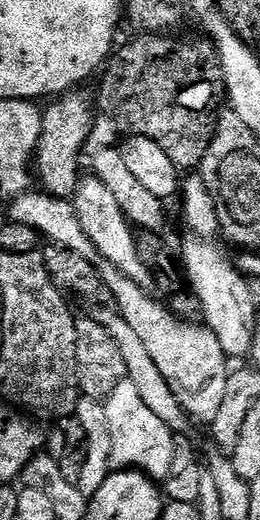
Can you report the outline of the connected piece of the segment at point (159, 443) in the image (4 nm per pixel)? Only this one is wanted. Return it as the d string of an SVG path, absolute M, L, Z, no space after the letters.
M127 380L114 388L104 407L110 420L111 465L143 470L149 478L162 480L166 472L170 472L170 463L174 461L174 431L146 406L146 400L142 400L138 388L134 388L134 384Z

